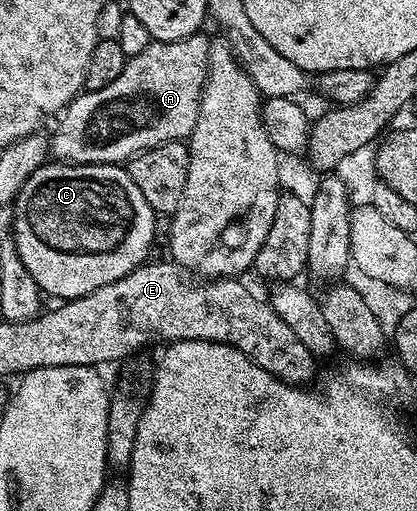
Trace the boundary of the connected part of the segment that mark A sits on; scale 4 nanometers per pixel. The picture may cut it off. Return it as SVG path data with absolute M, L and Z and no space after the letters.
M205 34L189 35L180 41L168 41L167 43L159 43L152 41L144 49L144 53L132 55L127 58L124 69L120 73L120 77L116 77L116 81L112 81L112 85L104 85L104 89L99 91L83 90L74 98L74 100L66 106L65 111L61 112L60 118L57 120L58 128L55 129L54 135L50 140L50 155L60 163L113 163L115 165L125 164L127 161L139 155L142 151L147 151L153 147L159 147L165 143L176 143L179 141L189 140L192 129L196 125L196 117L200 109L200 97L202 90L206 84L206 74L210 71L210 61L208 53L210 52L211 40L205 39Z

